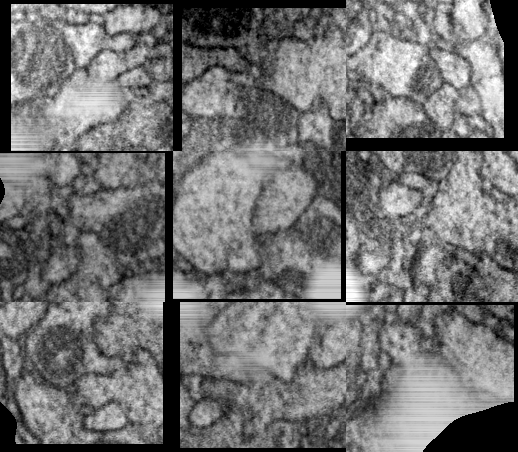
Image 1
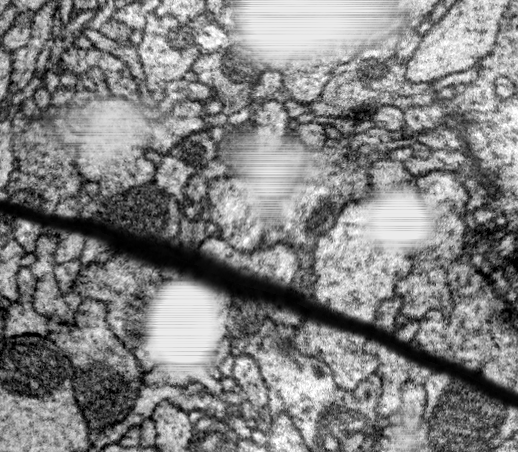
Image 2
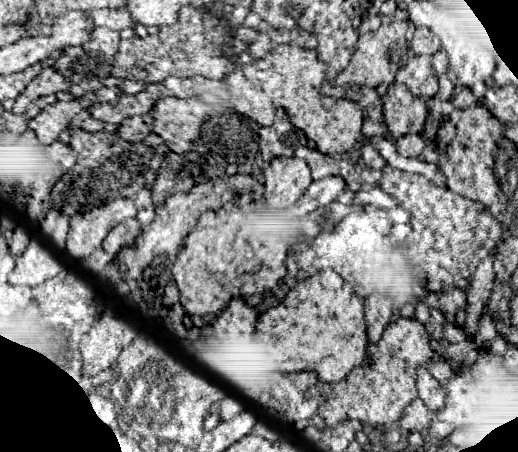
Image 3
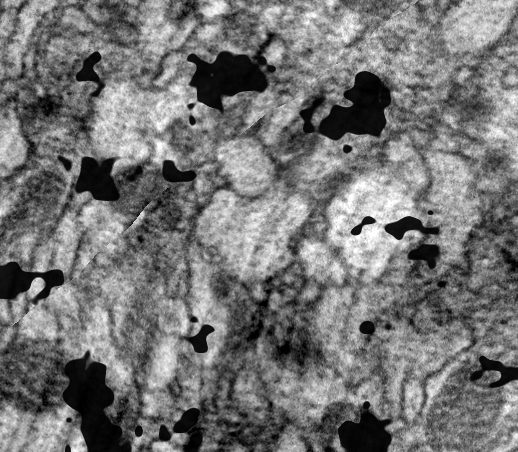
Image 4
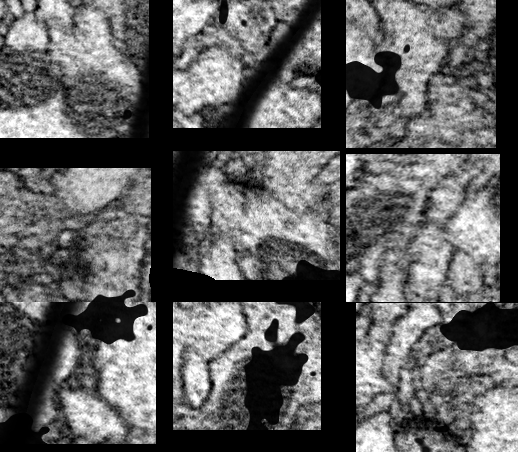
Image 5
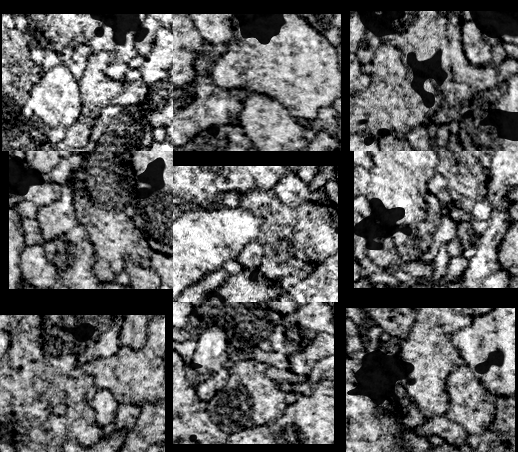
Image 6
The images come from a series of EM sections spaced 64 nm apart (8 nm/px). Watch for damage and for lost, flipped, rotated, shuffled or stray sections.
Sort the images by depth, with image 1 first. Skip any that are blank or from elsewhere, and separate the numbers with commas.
1, 6, 2, 4, 5, 3

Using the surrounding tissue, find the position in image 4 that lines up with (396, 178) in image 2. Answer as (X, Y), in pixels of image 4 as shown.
(404, 158)

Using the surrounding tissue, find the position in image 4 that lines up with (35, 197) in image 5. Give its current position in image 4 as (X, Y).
(434, 30)

